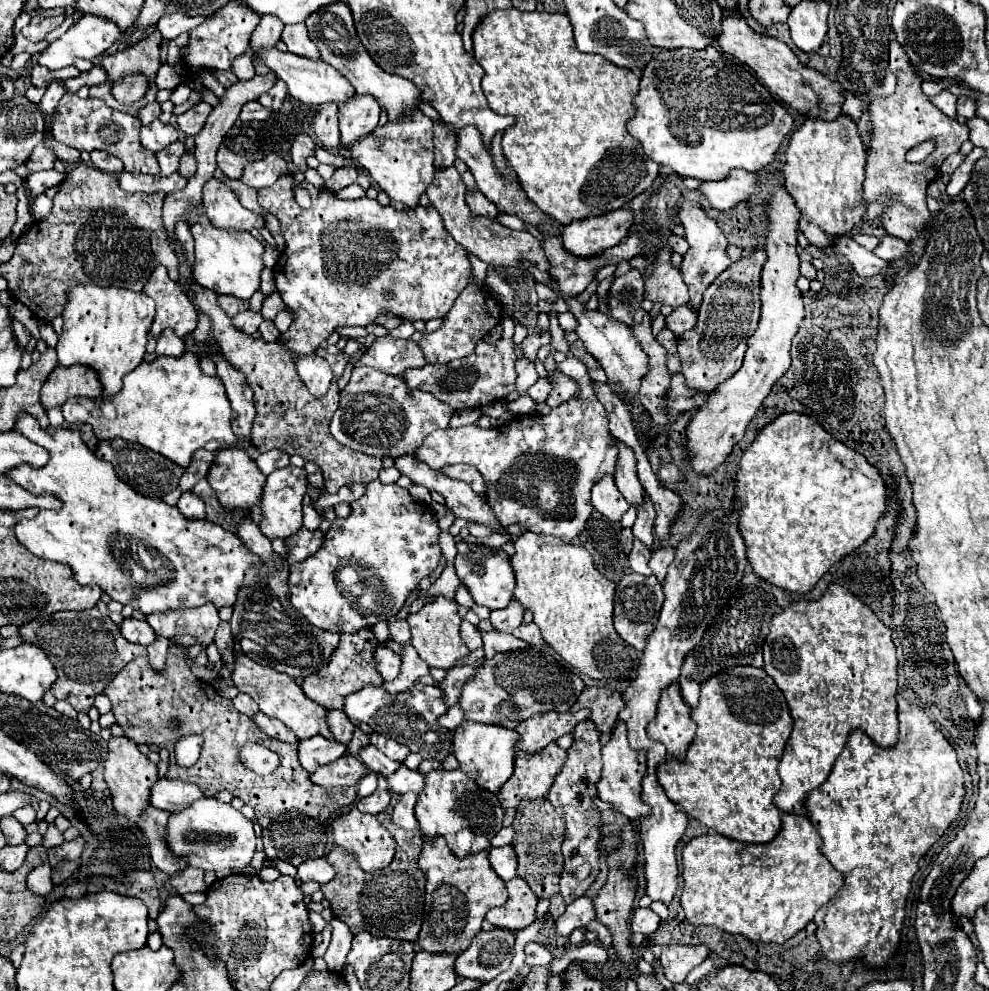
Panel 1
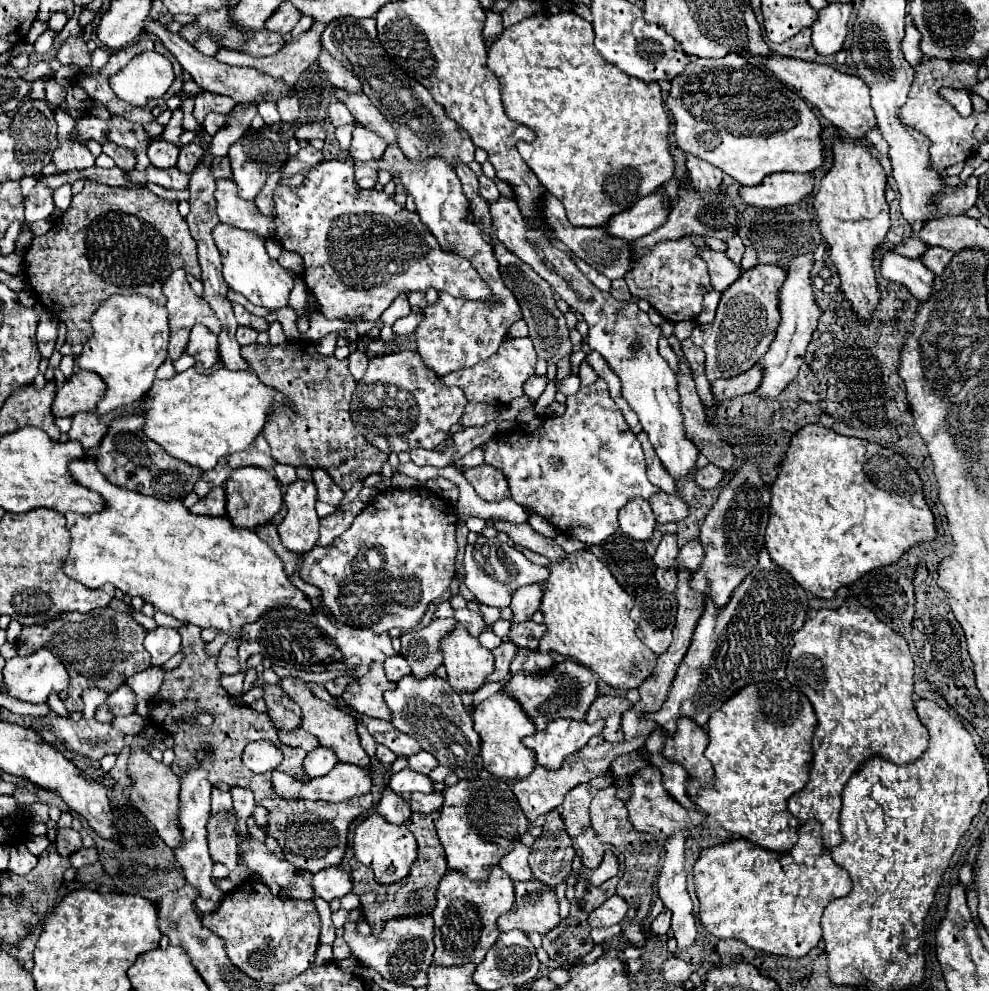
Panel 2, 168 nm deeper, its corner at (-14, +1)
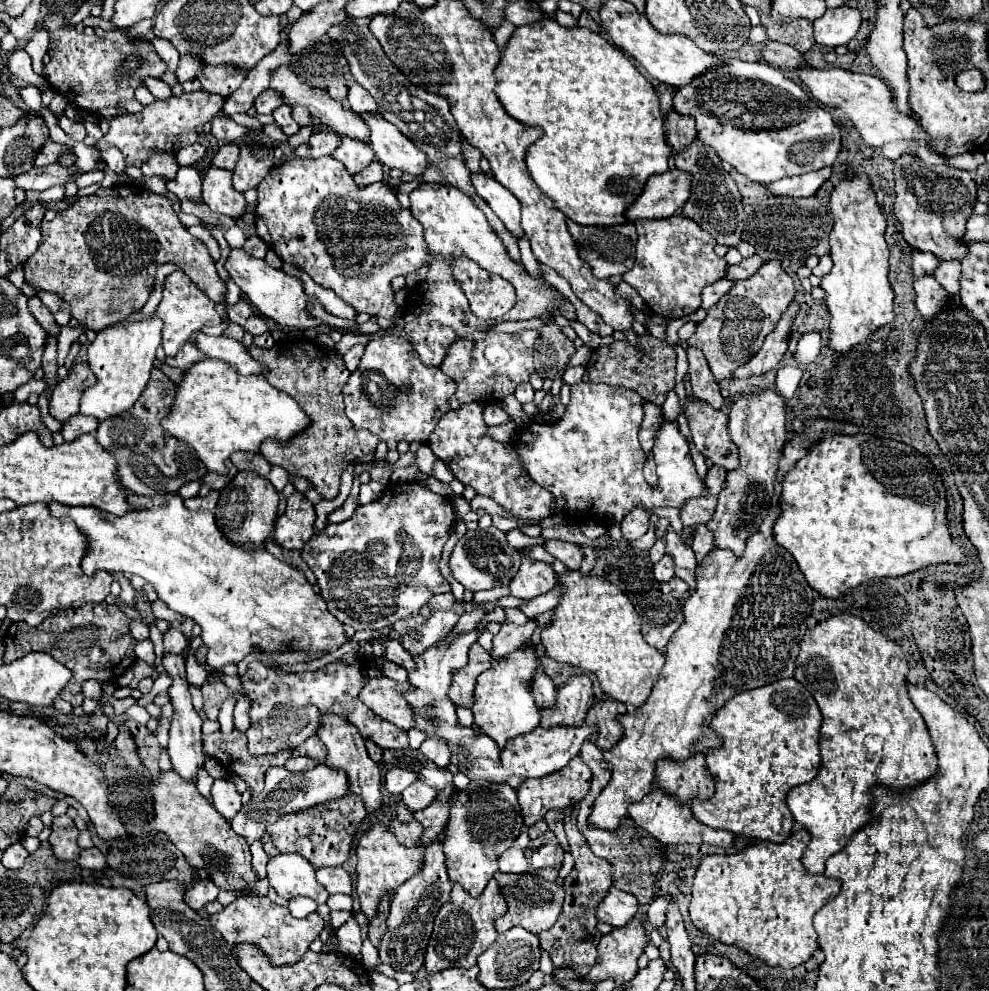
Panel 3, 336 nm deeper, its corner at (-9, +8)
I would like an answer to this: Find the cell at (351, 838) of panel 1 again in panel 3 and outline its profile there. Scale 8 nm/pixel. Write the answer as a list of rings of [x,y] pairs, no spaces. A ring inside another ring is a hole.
[[[376,821],[376,823],[370,823],[368,829],[358,837],[356,857],[358,857],[356,893],[360,897],[362,913],[370,919],[370,917],[374,917],[382,895],[386,891],[394,891],[398,885],[402,885],[406,879],[410,879],[420,869],[422,857],[424,857],[424,847],[420,847],[420,845],[414,845],[414,847],[402,845],[390,833],[390,829],[384,823]]]

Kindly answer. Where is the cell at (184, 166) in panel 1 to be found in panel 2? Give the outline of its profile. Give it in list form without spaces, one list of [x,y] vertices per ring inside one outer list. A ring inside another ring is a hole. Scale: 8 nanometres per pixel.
[[[225,156],[225,160],[217,158],[211,166],[211,172],[215,178],[231,178],[231,164],[229,164],[229,158]]]

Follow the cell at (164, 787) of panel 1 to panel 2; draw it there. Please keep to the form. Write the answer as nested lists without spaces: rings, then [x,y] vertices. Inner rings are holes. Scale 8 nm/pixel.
[[[213,788],[211,802],[213,802],[213,812],[229,812],[233,808],[231,794],[223,792],[223,790],[217,790],[217,788]]]

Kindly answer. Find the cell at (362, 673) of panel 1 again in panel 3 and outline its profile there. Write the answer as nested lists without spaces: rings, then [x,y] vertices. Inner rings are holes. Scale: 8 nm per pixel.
[[[368,677],[360,691],[360,699],[378,717],[394,723],[400,729],[410,729],[414,723],[410,705],[402,699],[402,693],[410,689],[410,683],[398,683],[390,677]]]

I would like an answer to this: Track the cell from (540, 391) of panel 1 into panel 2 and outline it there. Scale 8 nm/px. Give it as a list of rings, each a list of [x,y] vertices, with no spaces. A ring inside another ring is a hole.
[[[567,376],[567,378],[565,378],[557,388],[559,388],[559,392],[563,392],[563,394],[571,396],[571,394],[575,394],[575,392],[579,390],[579,386],[581,386],[579,376]]]

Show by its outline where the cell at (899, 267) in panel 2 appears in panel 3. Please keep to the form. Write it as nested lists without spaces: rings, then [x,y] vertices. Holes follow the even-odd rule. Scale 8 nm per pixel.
[[[932,275],[914,277],[914,291],[916,291],[916,307],[924,317],[934,317],[934,311],[946,307],[950,295],[942,289],[942,285]]]

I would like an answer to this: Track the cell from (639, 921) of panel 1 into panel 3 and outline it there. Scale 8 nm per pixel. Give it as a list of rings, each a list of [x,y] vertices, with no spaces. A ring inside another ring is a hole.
[[[662,895],[662,897],[656,897],[650,907],[648,907],[648,921],[654,925],[654,927],[662,927],[664,921],[666,921],[666,909],[668,909],[668,903],[670,903],[670,895]]]

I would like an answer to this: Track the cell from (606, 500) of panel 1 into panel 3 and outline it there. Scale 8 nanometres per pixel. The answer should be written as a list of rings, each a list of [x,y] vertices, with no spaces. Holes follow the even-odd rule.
[[[632,509],[624,515],[622,523],[620,523],[620,529],[622,529],[622,535],[624,539],[628,541],[634,541],[638,537],[642,537],[646,531],[648,531],[648,519],[650,519],[650,513],[646,509]]]

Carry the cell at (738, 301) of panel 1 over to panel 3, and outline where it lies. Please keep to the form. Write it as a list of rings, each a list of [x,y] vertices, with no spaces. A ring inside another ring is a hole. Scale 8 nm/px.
[[[780,261],[762,263],[762,267],[748,279],[736,281],[732,289],[708,311],[706,319],[696,325],[696,333],[688,339],[688,345],[698,347],[716,381],[730,379],[730,373],[744,365],[758,349],[766,335],[780,321],[782,313],[794,299],[794,283],[780,267]]]

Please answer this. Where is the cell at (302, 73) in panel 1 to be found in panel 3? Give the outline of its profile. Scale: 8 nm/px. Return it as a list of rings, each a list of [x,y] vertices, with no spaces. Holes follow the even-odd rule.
[[[358,113],[358,117],[370,129],[370,145],[376,159],[386,167],[396,167],[400,171],[420,175],[426,167],[426,155],[416,149],[416,145],[406,139],[400,129],[388,123],[382,113]]]

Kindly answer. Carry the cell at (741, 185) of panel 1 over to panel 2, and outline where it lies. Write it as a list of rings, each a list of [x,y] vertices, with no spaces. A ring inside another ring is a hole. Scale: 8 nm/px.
[[[771,174],[763,180],[759,186],[743,186],[741,198],[747,204],[759,206],[759,208],[779,208],[779,206],[791,206],[799,204],[803,198],[807,198],[813,192],[813,174]]]

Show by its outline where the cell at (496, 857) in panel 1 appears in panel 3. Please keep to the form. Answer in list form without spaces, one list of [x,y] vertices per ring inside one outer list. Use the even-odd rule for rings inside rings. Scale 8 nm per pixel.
[[[526,831],[520,833],[518,839],[512,843],[512,847],[498,857],[500,871],[504,871],[504,873],[522,873],[522,871],[526,871],[528,863],[526,863],[526,857],[524,857],[524,851],[526,851],[528,843],[530,843],[528,833]]]

